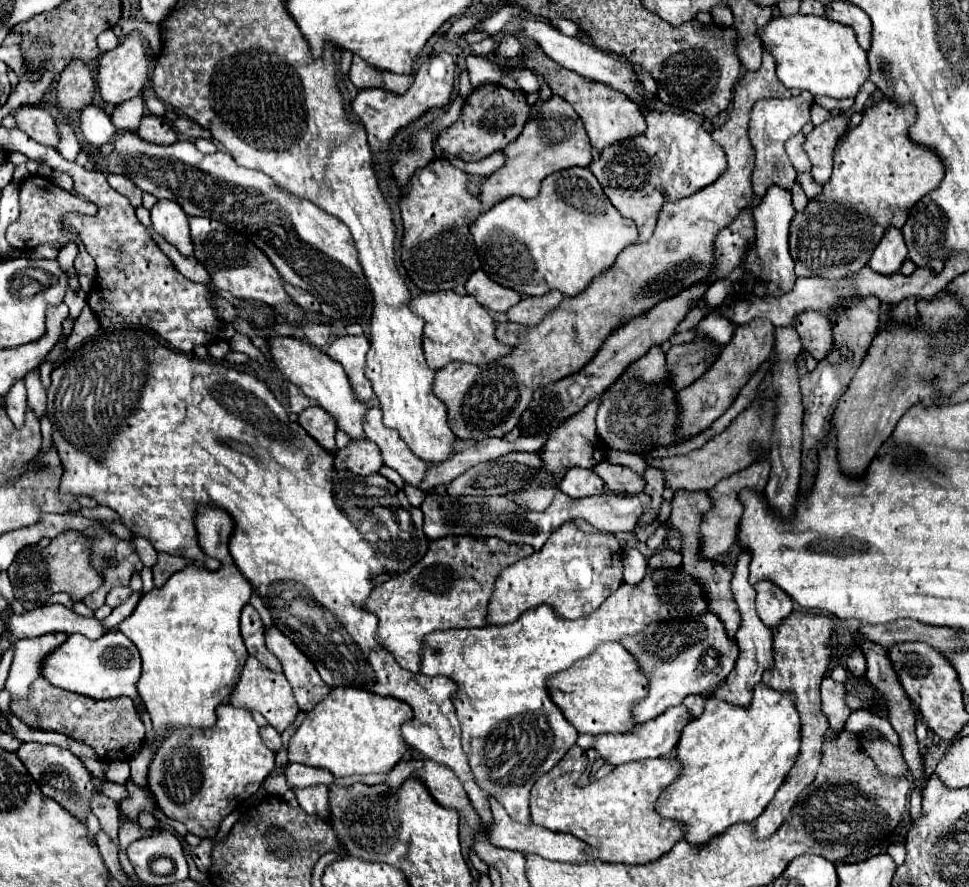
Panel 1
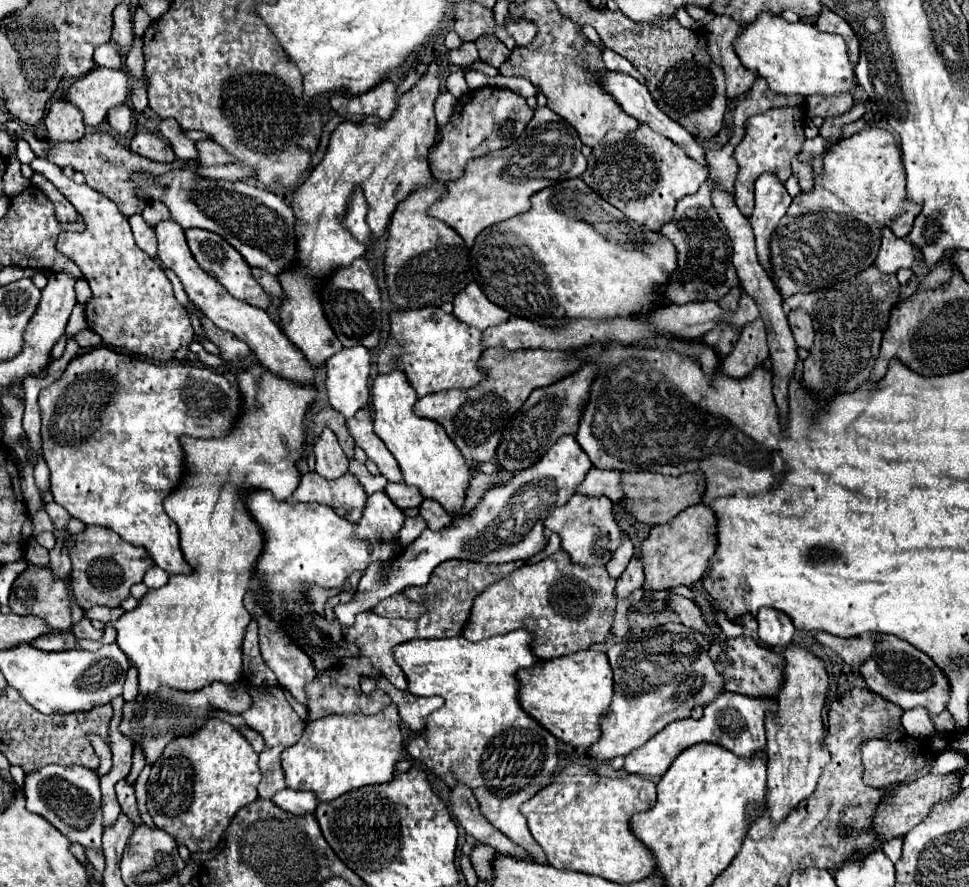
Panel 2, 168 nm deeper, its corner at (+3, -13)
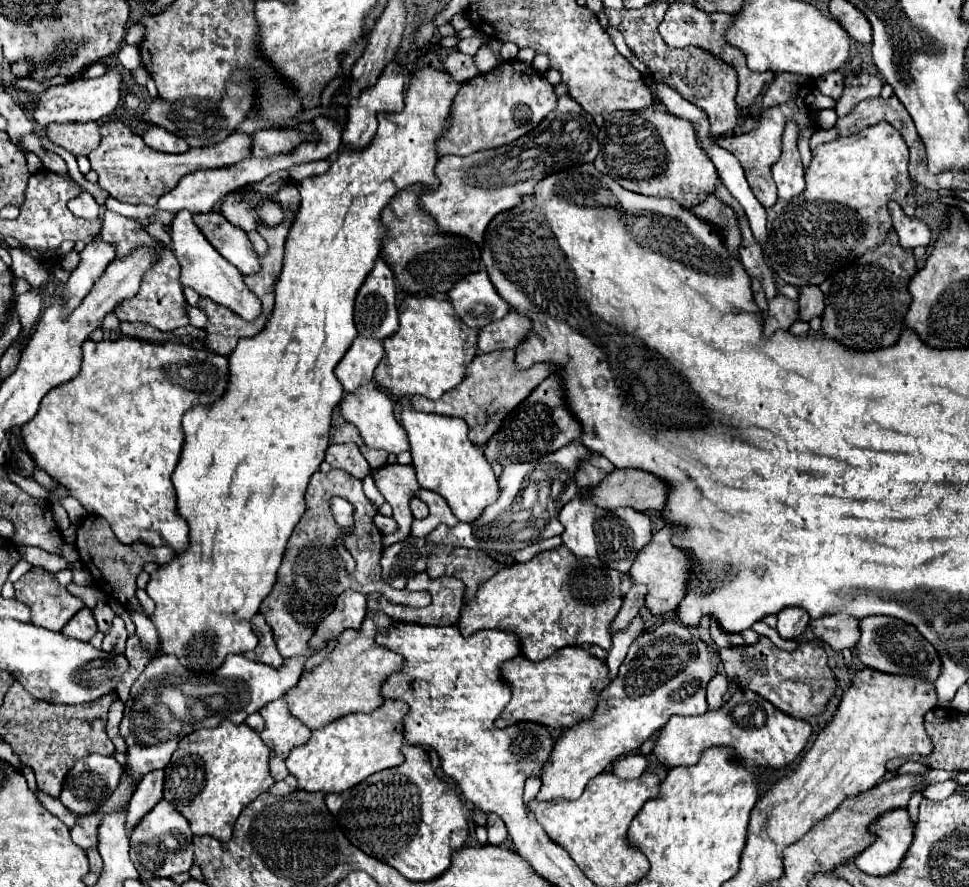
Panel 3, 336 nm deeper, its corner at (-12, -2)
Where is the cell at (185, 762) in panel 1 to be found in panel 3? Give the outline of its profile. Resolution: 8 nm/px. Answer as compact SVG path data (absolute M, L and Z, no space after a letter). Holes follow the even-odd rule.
M222 721L214 729L198 729L184 737L168 763L164 797L188 819L194 835L230 841L240 811L274 783L268 771L268 747L248 725Z

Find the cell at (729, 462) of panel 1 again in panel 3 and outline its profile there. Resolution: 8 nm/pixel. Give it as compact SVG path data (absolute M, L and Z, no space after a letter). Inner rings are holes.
M614 469L592 489L580 489L578 495L594 497L600 509L632 507L636 511L660 511L664 507L668 487L640 469Z

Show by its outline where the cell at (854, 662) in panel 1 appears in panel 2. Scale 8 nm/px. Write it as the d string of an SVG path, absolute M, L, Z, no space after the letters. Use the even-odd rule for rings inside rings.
M817 632L815 638L821 644L833 648L853 668L853 672L857 676L861 676L861 664L871 658L873 648L875 648L875 638L871 634L853 636L853 638L839 638L839 636L831 636L829 632Z

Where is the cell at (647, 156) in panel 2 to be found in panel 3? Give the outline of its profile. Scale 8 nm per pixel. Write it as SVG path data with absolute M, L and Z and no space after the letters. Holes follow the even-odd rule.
M658 101L640 111L614 111L606 115L598 141L600 153L594 167L632 193L670 197L692 209L718 185L716 167L696 145L692 125L686 119L668 113Z

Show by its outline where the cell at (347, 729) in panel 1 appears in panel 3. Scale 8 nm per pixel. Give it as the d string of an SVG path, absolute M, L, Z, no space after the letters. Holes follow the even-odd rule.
M388 699L372 713L350 713L318 731L312 731L308 743L292 749L286 761L290 775L298 779L298 789L310 793L340 793L364 781L372 773L400 765L404 761L400 749L404 741L402 717L406 717L406 713L406 703Z

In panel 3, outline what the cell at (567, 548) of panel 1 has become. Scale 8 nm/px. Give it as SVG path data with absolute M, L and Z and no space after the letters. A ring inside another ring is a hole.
M560 545L540 551L526 563L504 567L482 583L474 599L464 603L456 627L464 637L480 629L510 631L520 639L520 653L526 659L542 661L568 645L600 645L604 651L610 651L608 625L620 605L620 573L600 561L578 559Z

